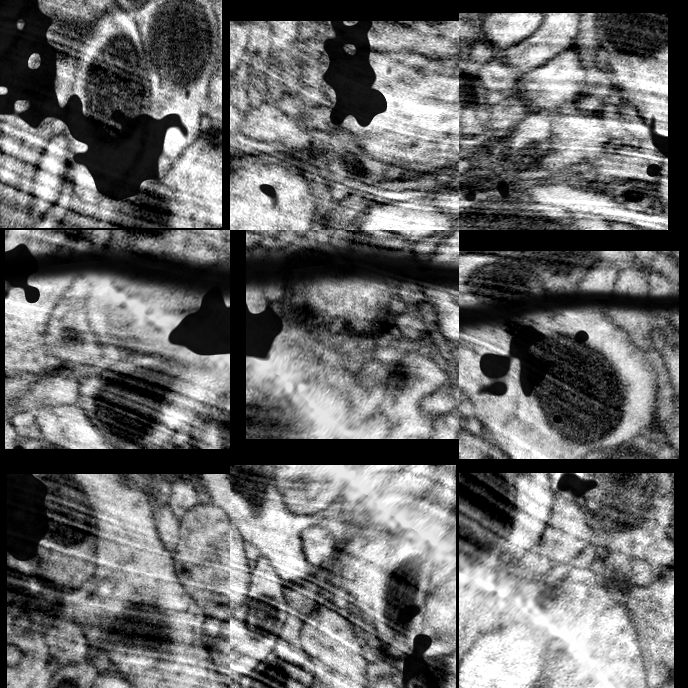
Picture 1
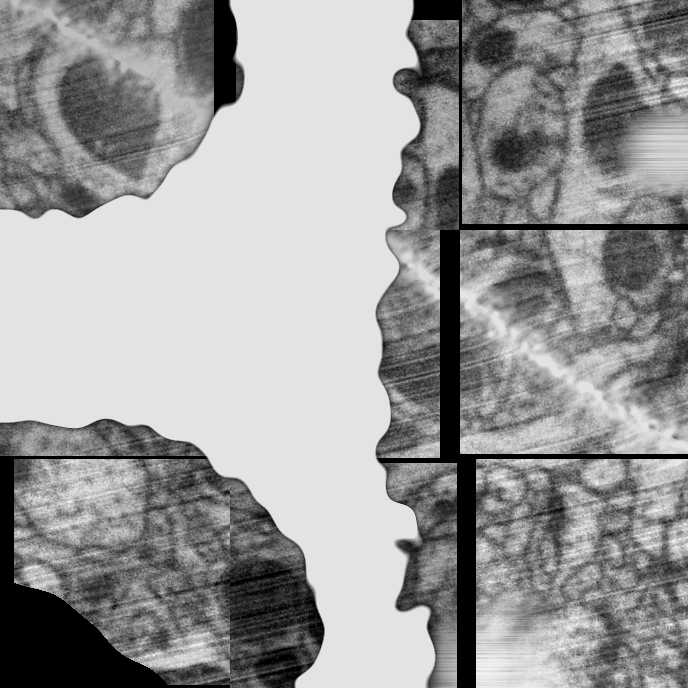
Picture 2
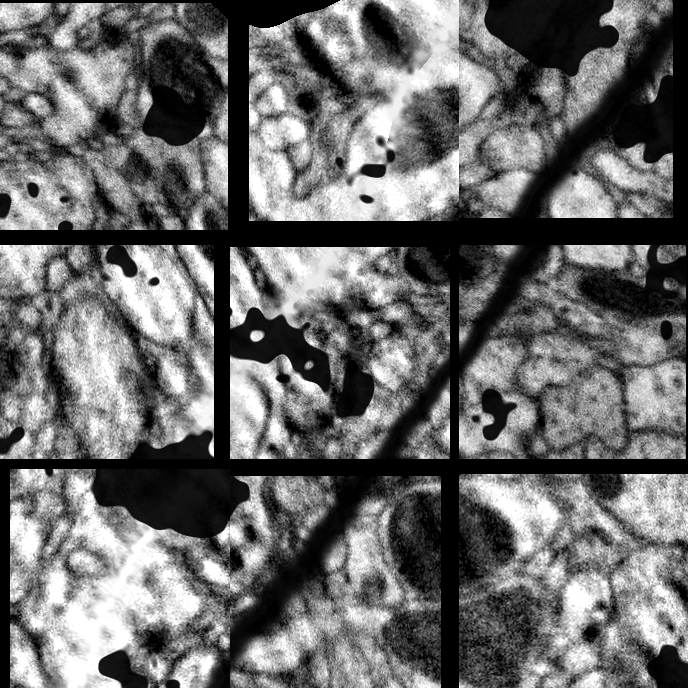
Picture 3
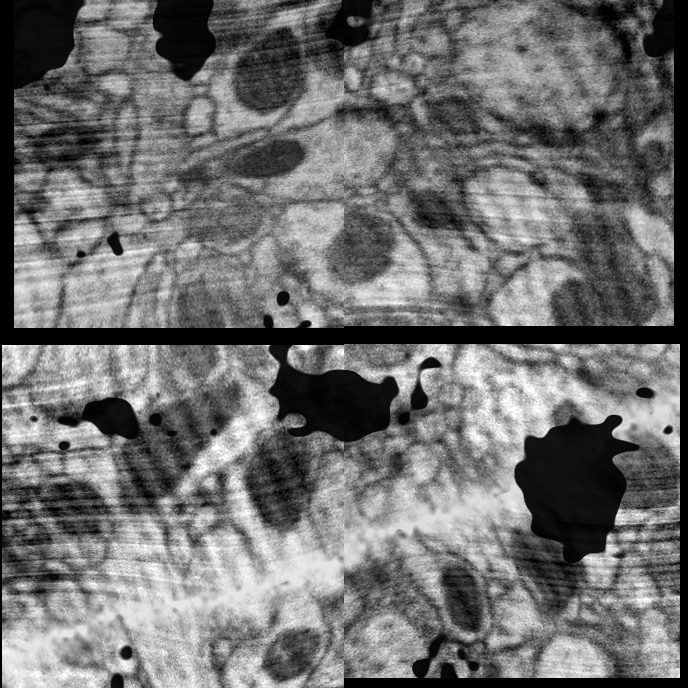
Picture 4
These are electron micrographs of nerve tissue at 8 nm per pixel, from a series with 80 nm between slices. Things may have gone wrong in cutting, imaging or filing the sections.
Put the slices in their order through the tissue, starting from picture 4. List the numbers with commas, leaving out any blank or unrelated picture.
4, 1, 2, 3

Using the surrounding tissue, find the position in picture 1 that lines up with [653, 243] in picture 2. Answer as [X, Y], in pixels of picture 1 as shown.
[56, 539]

